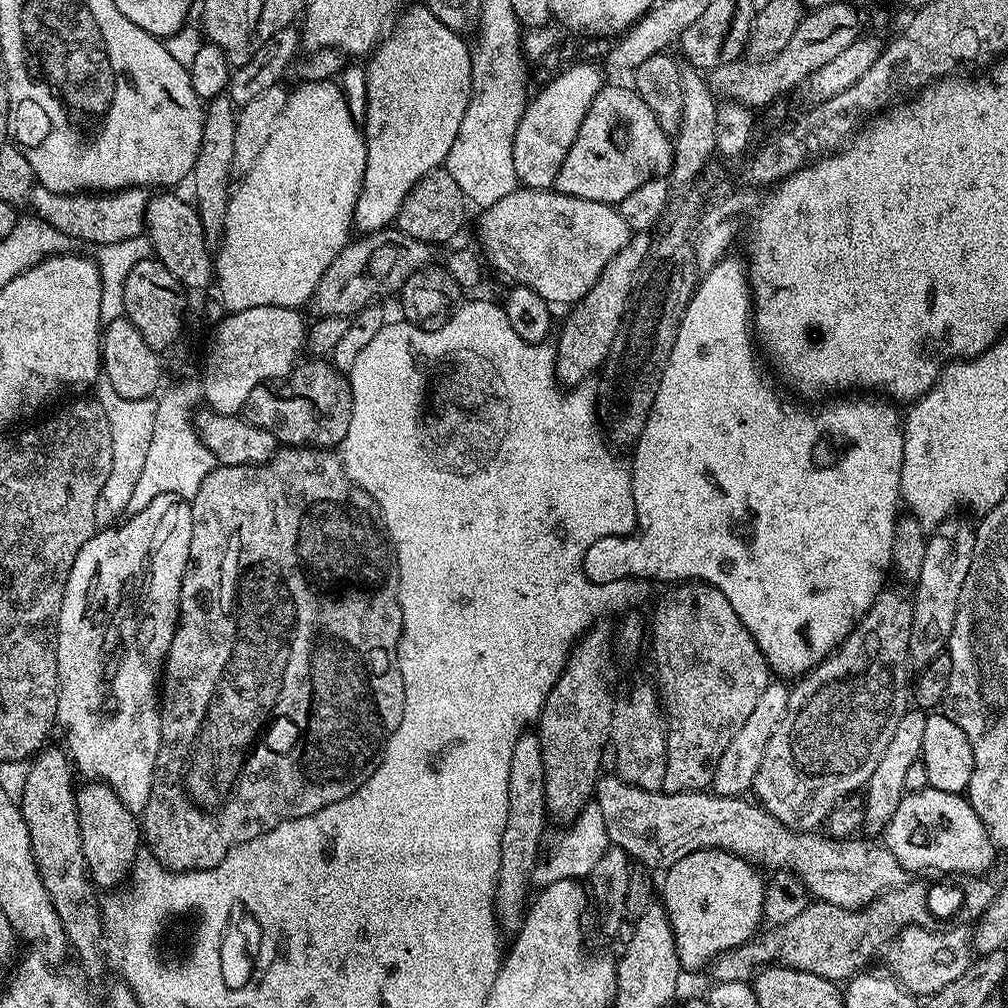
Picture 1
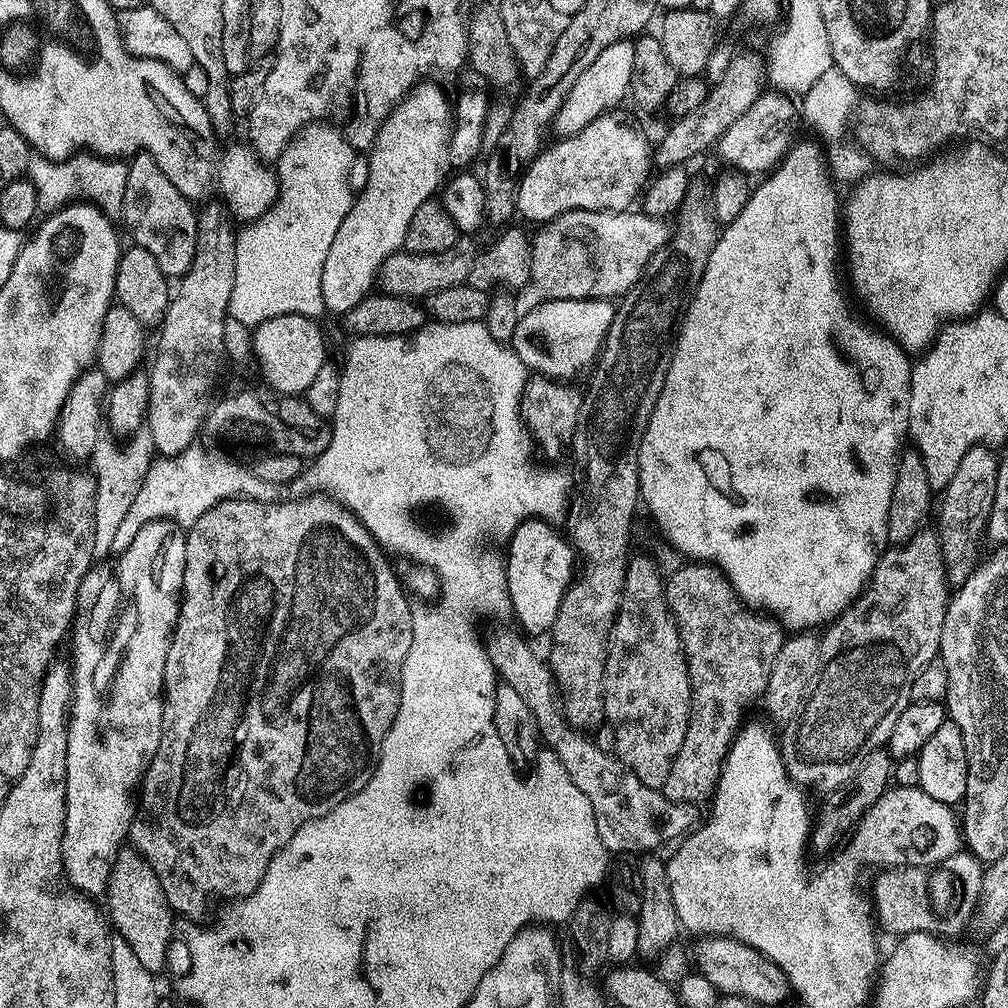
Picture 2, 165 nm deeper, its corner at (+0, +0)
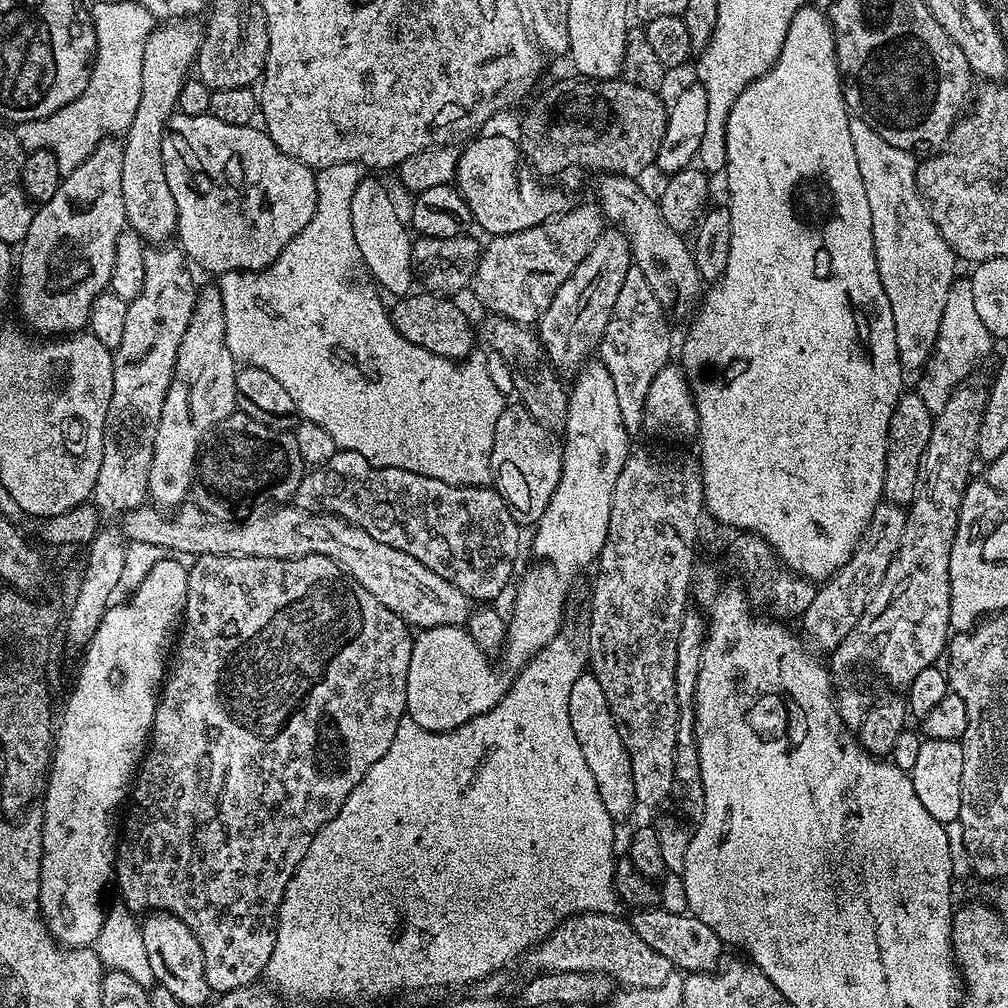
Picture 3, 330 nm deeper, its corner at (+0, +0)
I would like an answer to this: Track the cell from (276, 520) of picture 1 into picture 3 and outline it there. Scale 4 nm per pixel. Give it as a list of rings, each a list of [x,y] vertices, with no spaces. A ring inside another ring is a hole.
[[[210,554],[210,555],[209,555],[209,556],[198,556],[198,557],[195,557],[195,559],[193,559],[193,560],[192,560],[192,561],[191,561],[191,563],[189,563],[189,564],[188,564],[188,565],[187,565],[187,569],[188,569],[188,581],[187,581],[187,582],[186,582],[186,606],[185,606],[185,607],[184,607],[184,614],[183,614],[183,617],[182,617],[182,623],[181,623],[181,624],[180,624],[180,625],[179,625],[179,628],[178,628],[178,639],[177,639],[177,640],[176,640],[176,641],[175,641],[175,644],[174,644],[174,656],[175,656],[175,652],[176,652],[176,661],[174,661],[174,662],[173,662],[173,664],[172,664],[172,661],[171,661],[171,664],[170,664],[170,671],[169,671],[169,672],[168,672],[168,673],[167,673],[167,676],[166,676],[166,679],[165,679],[165,681],[164,681],[164,683],[163,683],[163,685],[162,685],[162,687],[161,687],[161,689],[160,689],[160,691],[159,691],[159,693],[158,693],[158,699],[157,699],[157,702],[156,702],[156,713],[155,713],[155,714],[154,714],[154,722],[153,722],[153,723],[152,723],[152,735],[151,735],[151,737],[150,737],[150,747],[149,747],[149,748],[148,748],[148,749],[147,749],[147,751],[145,751],[145,753],[144,753],[144,758],[143,758],[143,761],[142,761],[142,763],[141,763],[141,765],[140,765],[140,767],[139,767],[139,769],[138,769],[138,771],[137,771],[137,773],[136,773],[136,775],[135,775],[135,777],[134,777],[134,783],[133,783],[133,784],[132,784],[132,785],[131,785],[131,788],[130,788],[130,800],[131,800],[131,803],[129,803],[129,804],[128,804],[128,805],[127,805],[127,808],[126,808],[126,815],[125,815],[125,816],[124,816],[124,817],[123,817],[123,820],[122,820],[122,828],[123,828],[123,824],[124,824],[124,836],[123,836],[123,832],[122,832],[122,835],[121,835],[121,836],[120,836],[120,837],[119,837],[119,840],[118,840],[118,847],[117,847],[117,849],[116,849],[116,863],[115,863],[115,865],[114,865],[114,884],[117,884],[117,886],[118,886],[118,887],[120,887],[120,892],[118,892],[118,896],[119,896],[119,899],[121,899],[121,900],[124,900],[124,902],[125,902],[125,904],[126,904],[126,906],[127,906],[127,907],[128,907],[128,908],[129,908],[129,910],[130,910],[130,911],[131,911],[131,912],[132,912],[132,913],[133,913],[133,914],[148,914],[148,913],[151,913],[151,912],[152,912],[152,911],[153,911],[153,910],[155,910],[155,911],[157,911],[157,912],[171,912],[171,913],[172,913],[172,915],[173,915],[173,916],[176,916],[176,917],[178,917],[178,918],[179,918],[179,919],[180,919],[180,920],[181,920],[181,922],[182,922],[182,923],[183,923],[183,924],[184,924],[184,925],[186,925],[186,926],[187,926],[187,928],[189,928],[189,930],[191,930],[191,932],[192,932],[192,933],[193,933],[193,934],[194,934],[194,938],[198,938],[198,946],[202,946],[202,958],[203,958],[203,959],[204,959],[204,961],[205,961],[205,962],[206,962],[206,982],[207,982],[207,983],[208,983],[208,985],[210,985],[210,986],[211,986],[211,988],[212,988],[212,991],[213,991],[213,993],[216,993],[216,994],[223,994],[223,993],[225,993],[225,992],[229,992],[229,991],[230,991],[230,990],[238,990],[238,989],[239,989],[239,988],[245,988],[245,987],[246,987],[246,986],[247,986],[247,985],[248,985],[248,984],[254,984],[254,983],[257,983],[257,981],[259,981],[259,980],[260,980],[260,979],[261,979],[261,977],[263,977],[263,976],[264,976],[264,967],[265,967],[265,966],[266,966],[266,965],[267,965],[267,964],[268,964],[268,963],[269,963],[269,962],[270,962],[270,954],[271,954],[271,953],[272,953],[272,951],[273,951],[273,950],[274,950],[274,942],[275,942],[275,941],[276,941],[276,913],[277,913],[277,912],[279,912],[279,910],[280,910],[280,903],[281,903],[281,902],[282,902],[282,898],[283,898],[283,897],[284,897],[284,887],[286,887],[286,886],[287,886],[287,884],[288,884],[288,883],[289,883],[289,882],[290,882],[290,878],[291,878],[291,877],[292,877],[292,876],[293,876],[293,874],[294,874],[294,873],[295,873],[295,872],[296,872],[296,871],[297,871],[297,870],[298,870],[298,866],[299,866],[299,865],[300,865],[300,863],[301,863],[301,862],[302,862],[302,858],[306,858],[306,850],[310,850],[310,842],[314,842],[314,838],[315,838],[315,837],[316,837],[316,835],[317,835],[317,834],[318,834],[318,830],[322,830],[322,826],[326,826],[326,822],[330,822],[330,821],[331,821],[331,820],[332,820],[332,819],[334,819],[334,818],[335,818],[335,816],[336,816],[336,815],[337,815],[337,814],[338,814],[338,810],[342,810],[342,806],[343,806],[343,805],[344,805],[344,803],[345,803],[345,802],[346,802],[346,798],[347,798],[347,797],[348,797],[348,796],[349,796],[349,794],[350,794],[350,793],[351,793],[351,792],[352,792],[352,791],[353,791],[353,790],[354,790],[354,786],[358,786],[358,782],[362,782],[362,778],[366,778],[366,774],[367,774],[367,773],[368,773],[368,771],[369,771],[369,770],[370,770],[370,766],[374,766],[374,762],[378,762],[378,758],[382,758],[382,754],[386,754],[386,750],[390,750],[390,742],[394,742],[394,734],[395,734],[395,733],[396,733],[396,731],[397,731],[397,730],[398,730],[398,722],[399,722],[399,721],[400,721],[400,720],[402,720],[402,719],[405,719],[405,716],[406,716],[406,674],[407,674],[407,673],[408,673],[408,671],[409,671],[409,670],[410,670],[410,654],[411,654],[411,653],[412,653],[412,642],[413,642],[413,639],[414,639],[414,636],[413,636],[413,633],[412,633],[412,632],[411,632],[411,631],[410,631],[410,628],[409,628],[409,625],[407,625],[407,624],[405,624],[405,623],[404,623],[404,620],[403,620],[403,619],[402,619],[402,617],[401,617],[401,616],[399,616],[399,615],[398,615],[398,614],[394,614],[394,613],[393,613],[393,612],[391,612],[391,611],[390,611],[390,610],[386,610],[386,606],[382,606],[382,602],[378,602],[378,598],[374,598],[374,594],[370,594],[370,590],[366,590],[366,589],[365,589],[365,588],[363,588],[363,587],[362,587],[362,585],[360,585],[360,584],[357,584],[357,583],[355,583],[355,582],[352,582],[352,583],[349,583],[349,585],[350,585],[350,586],[349,586],[349,588],[344,588],[344,580],[345,580],[345,577],[344,577],[344,576],[343,576],[343,575],[340,575],[340,576],[341,576],[341,577],[340,577],[340,576],[332,576],[332,572],[331,572],[331,570],[332,570],[332,571],[333,571],[333,569],[332,569],[332,568],[331,568],[331,567],[328,567],[328,566],[325,566],[325,565],[324,565],[324,564],[323,564],[323,563],[320,563],[320,564],[312,564],[312,565],[310,565],[310,566],[309,566],[309,568],[308,568],[308,576],[309,576],[309,580],[304,580],[304,581],[302,581],[302,582],[301,582],[301,584],[300,584],[300,579],[302,579],[302,578],[303,578],[303,576],[304,576],[304,568],[303,568],[303,567],[304,567],[304,566],[305,566],[305,565],[304,565],[304,564],[303,564],[303,563],[301,563],[301,561],[298,561],[298,560],[279,560],[279,559],[278,559],[278,558],[246,558],[246,557],[245,557],[245,556],[219,556],[219,555],[218,555],[218,554]]]

